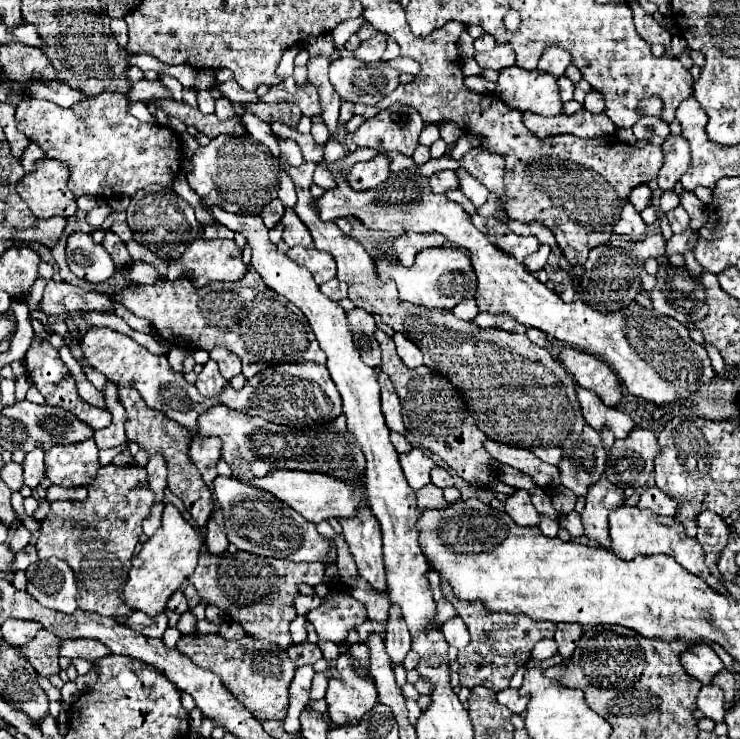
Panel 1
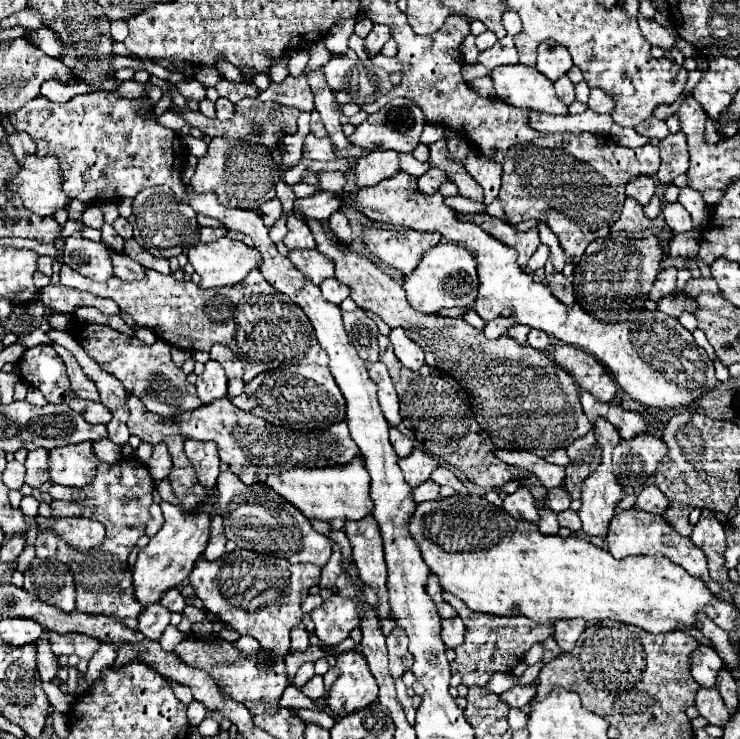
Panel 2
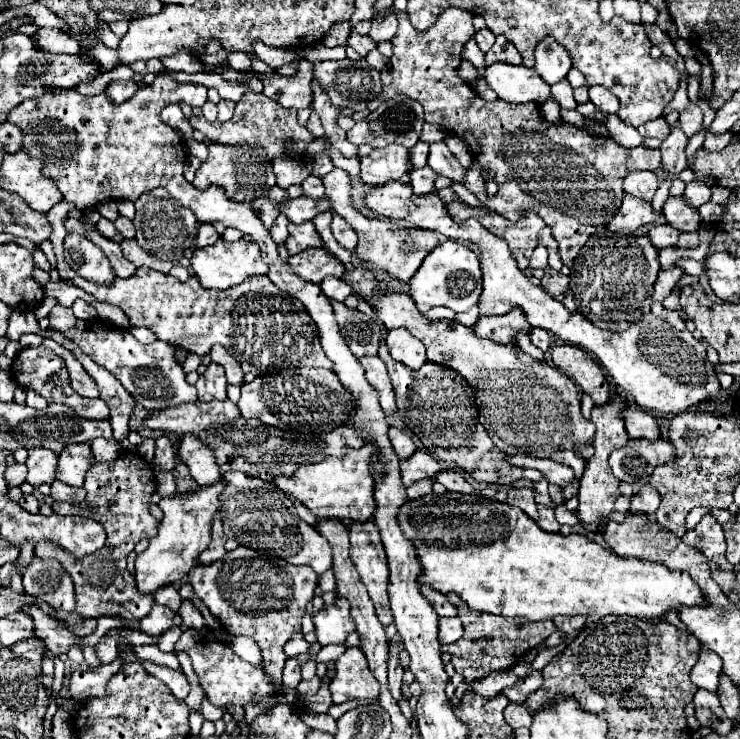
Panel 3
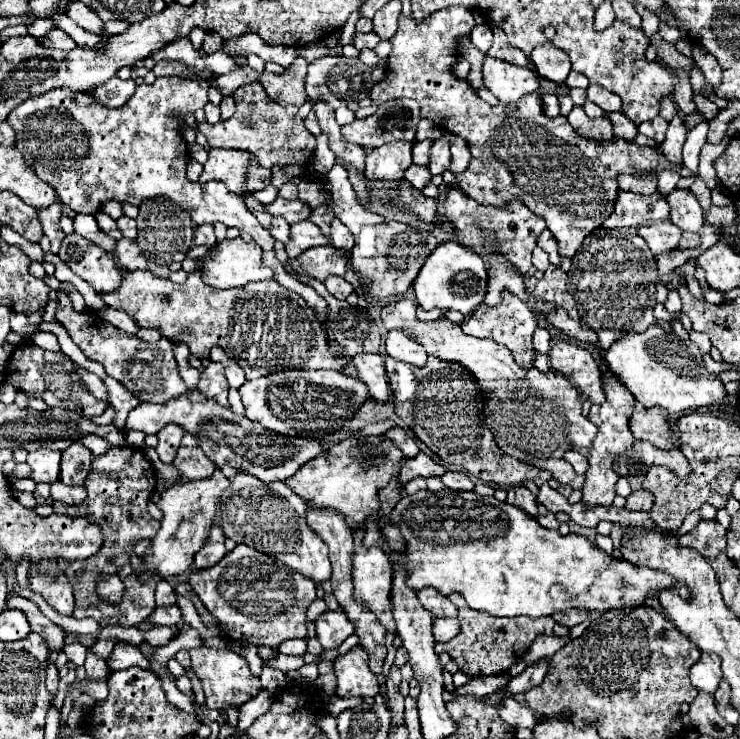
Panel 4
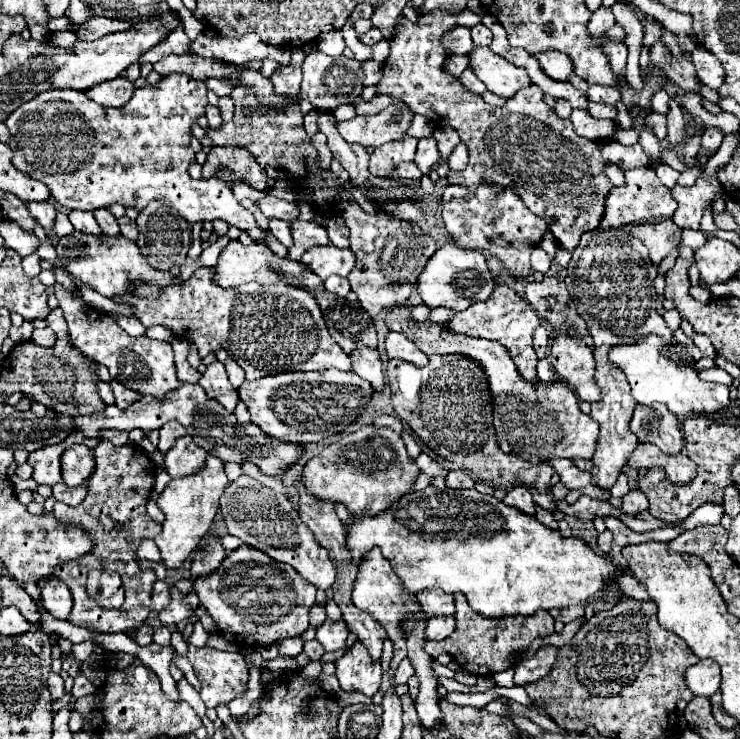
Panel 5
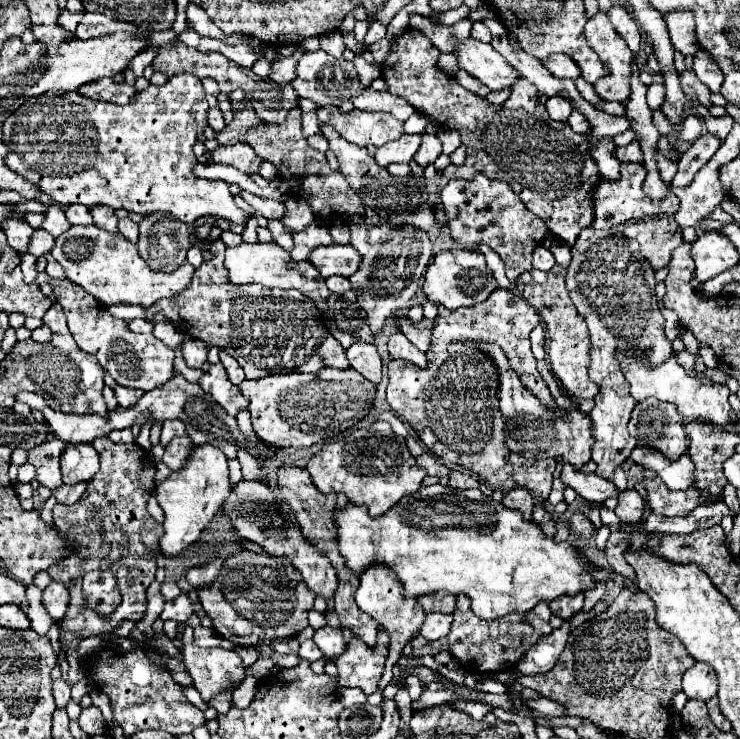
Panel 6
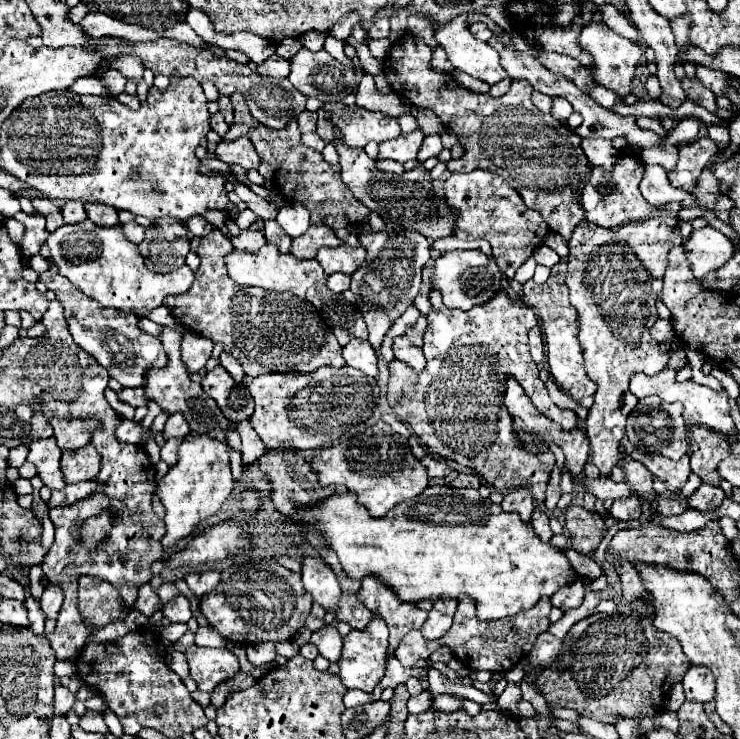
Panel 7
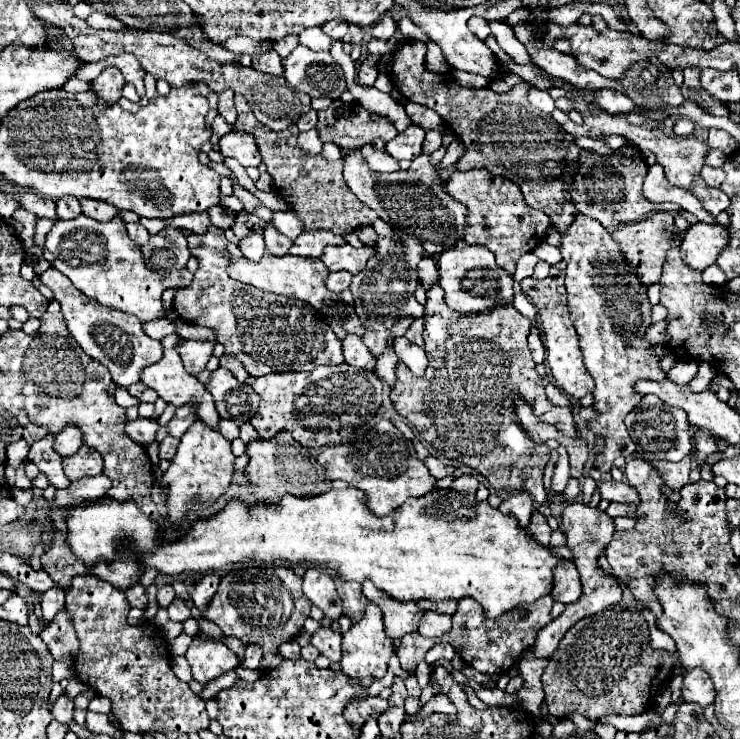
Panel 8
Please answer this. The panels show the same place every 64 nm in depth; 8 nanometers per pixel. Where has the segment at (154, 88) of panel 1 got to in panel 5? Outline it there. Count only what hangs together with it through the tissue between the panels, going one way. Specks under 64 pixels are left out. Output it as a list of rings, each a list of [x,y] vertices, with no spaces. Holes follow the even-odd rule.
[[[116,78],[112,82],[104,82],[98,84],[96,88],[86,92],[94,102],[102,104],[102,106],[114,106],[120,108],[124,106],[132,94],[134,94],[134,84],[128,78]]]

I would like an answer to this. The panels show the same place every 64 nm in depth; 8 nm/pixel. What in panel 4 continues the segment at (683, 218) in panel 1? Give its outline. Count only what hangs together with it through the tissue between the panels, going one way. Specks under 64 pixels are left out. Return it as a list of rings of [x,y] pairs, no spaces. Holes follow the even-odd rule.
[[[674,190],[668,194],[670,204],[670,222],[676,224],[680,230],[698,232],[704,224],[704,214],[690,190]]]

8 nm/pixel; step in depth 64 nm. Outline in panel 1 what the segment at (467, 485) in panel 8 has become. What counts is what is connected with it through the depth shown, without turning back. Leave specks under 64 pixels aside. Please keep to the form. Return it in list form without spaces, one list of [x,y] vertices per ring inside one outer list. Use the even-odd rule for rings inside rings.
[[[434,466],[434,468],[432,468],[430,482],[432,482],[434,486],[442,488],[442,490],[444,490],[444,488],[450,488],[450,486],[454,486],[454,480],[452,480],[450,472],[448,472],[446,468],[440,468],[440,466]]]

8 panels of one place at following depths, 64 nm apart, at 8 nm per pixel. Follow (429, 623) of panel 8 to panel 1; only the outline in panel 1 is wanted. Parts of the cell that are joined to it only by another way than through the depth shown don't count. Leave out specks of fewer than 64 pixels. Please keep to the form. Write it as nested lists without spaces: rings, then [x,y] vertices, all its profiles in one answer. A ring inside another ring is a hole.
[[[460,616],[448,620],[446,624],[442,624],[442,634],[446,638],[446,642],[450,646],[456,646],[456,648],[466,648],[466,644],[470,644],[470,634],[468,634],[468,628],[466,624],[462,622]]]

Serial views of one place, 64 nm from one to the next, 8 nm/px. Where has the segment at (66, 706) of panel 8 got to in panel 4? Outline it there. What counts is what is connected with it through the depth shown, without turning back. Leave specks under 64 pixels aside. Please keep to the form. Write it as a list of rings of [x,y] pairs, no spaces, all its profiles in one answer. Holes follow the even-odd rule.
[[[50,662],[48,668],[46,668],[46,688],[48,688],[50,694],[56,694],[56,690],[58,690],[58,682],[60,682],[58,668]]]

